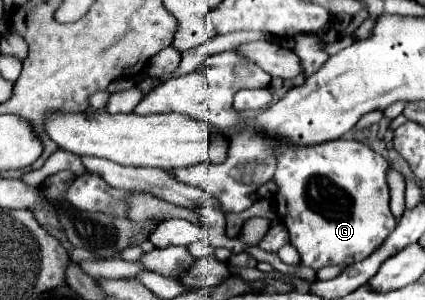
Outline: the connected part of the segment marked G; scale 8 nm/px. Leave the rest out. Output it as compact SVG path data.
M333 139L329 143L297 147L279 143L275 145L275 215L285 223L291 245L301 255L301 265L321 269L325 265L351 265L369 257L383 239L393 231L395 217L389 209L389 187L385 181L389 163L367 145L355 139Z

